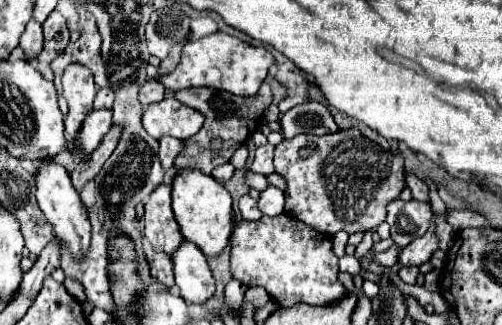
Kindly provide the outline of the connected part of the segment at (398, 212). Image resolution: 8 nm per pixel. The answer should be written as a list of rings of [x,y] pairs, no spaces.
[[[394,200],[388,204],[388,218],[386,222],[390,224],[392,240],[400,248],[406,248],[412,240],[420,238],[432,220],[432,210],[430,202],[402,202]]]

